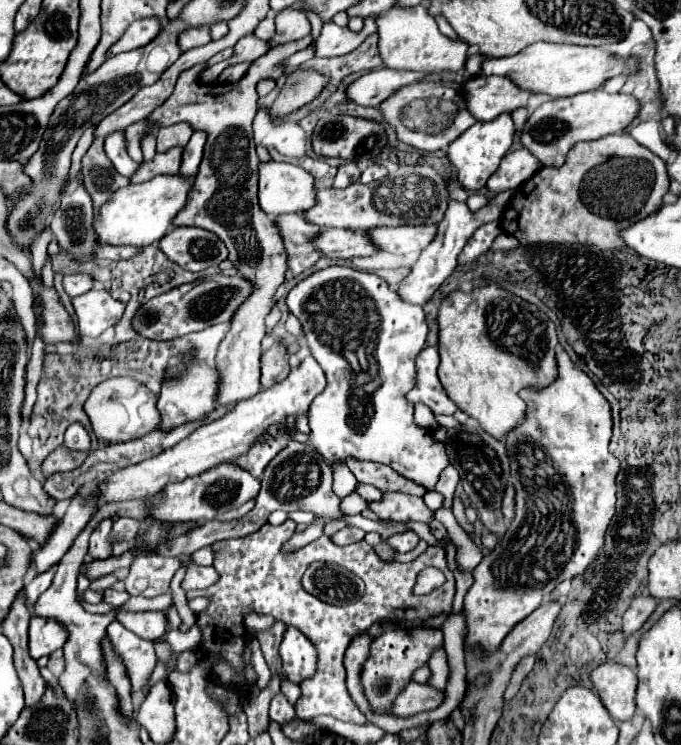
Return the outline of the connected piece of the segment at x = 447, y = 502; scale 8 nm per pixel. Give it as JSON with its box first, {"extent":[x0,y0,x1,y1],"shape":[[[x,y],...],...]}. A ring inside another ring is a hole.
{"extent":[436,467,460,507],"shape":[[[446,467],[444,473],[440,475],[440,481],[436,483],[436,491],[442,493],[446,499],[444,499],[444,507],[452,507],[452,497],[454,497],[454,491],[456,491],[456,485],[460,481],[460,473],[456,471],[456,467]]]}

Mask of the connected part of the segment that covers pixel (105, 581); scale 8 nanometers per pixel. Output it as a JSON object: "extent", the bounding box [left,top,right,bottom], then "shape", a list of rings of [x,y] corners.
{"extent":[90,575,118,593],"shape":[[[104,575],[104,577],[96,579],[96,581],[90,585],[90,589],[92,589],[92,591],[100,591],[100,593],[104,593],[106,589],[114,587],[116,583],[118,583],[118,577],[116,577],[116,575]]]}

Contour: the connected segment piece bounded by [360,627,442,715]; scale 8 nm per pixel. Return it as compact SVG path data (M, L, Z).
M400 627L400 629L384 631L380 637L376 637L370 645L370 655L362 663L362 671L360 671L360 685L364 689L364 695L372 711L392 715L390 709L394 705L394 699L404 691L412 673L428 663L432 649L440 645L442 645L442 631L434 627L410 627L410 629Z

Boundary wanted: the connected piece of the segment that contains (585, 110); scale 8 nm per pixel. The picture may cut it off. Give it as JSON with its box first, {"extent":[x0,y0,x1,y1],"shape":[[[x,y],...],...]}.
{"extent":[520,91,640,167],"shape":[[[586,91],[574,97],[546,101],[534,113],[530,113],[528,121],[524,123],[520,141],[542,163],[542,167],[560,167],[574,143],[594,141],[610,133],[622,133],[636,117],[638,107],[640,105],[632,95],[610,95],[604,91]]]}

